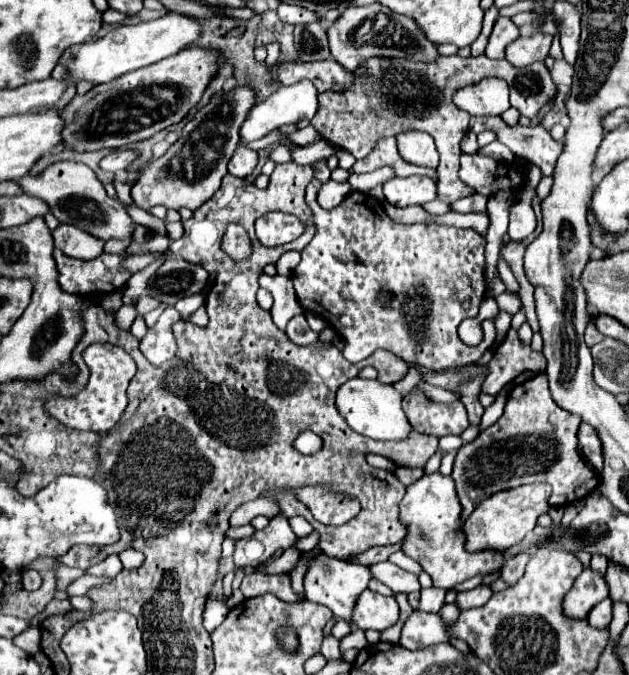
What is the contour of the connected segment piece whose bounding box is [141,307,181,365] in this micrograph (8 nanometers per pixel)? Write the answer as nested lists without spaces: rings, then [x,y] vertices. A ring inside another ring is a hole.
[[[167,307],[161,313],[157,325],[151,327],[147,331],[147,335],[141,339],[141,351],[153,365],[161,365],[161,363],[165,363],[167,359],[171,359],[175,355],[177,345],[175,345],[173,333],[171,333],[171,325],[179,319],[181,317],[175,311],[175,307]]]

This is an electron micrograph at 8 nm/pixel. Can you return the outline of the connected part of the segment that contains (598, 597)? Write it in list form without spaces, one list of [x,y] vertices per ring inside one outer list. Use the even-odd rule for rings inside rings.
[[[587,567],[573,583],[571,591],[565,595],[563,609],[569,617],[585,619],[587,613],[603,599],[609,597],[609,585],[605,575]]]

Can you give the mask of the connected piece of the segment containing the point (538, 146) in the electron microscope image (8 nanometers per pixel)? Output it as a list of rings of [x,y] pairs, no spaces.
[[[473,117],[473,129],[495,129],[501,143],[505,143],[512,153],[525,157],[529,163],[535,163],[541,167],[543,175],[553,175],[553,167],[557,157],[563,151],[563,145],[555,141],[549,131],[545,131],[541,125],[522,126],[519,124],[509,127],[501,121],[501,117]]]

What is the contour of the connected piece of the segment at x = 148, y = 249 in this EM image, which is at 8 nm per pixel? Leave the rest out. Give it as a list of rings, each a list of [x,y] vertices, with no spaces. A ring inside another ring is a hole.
[[[153,235],[149,239],[149,243],[145,243],[145,245],[131,243],[125,253],[157,253],[157,251],[167,251],[169,249],[167,245],[169,245],[169,239],[165,239],[161,235]]]

